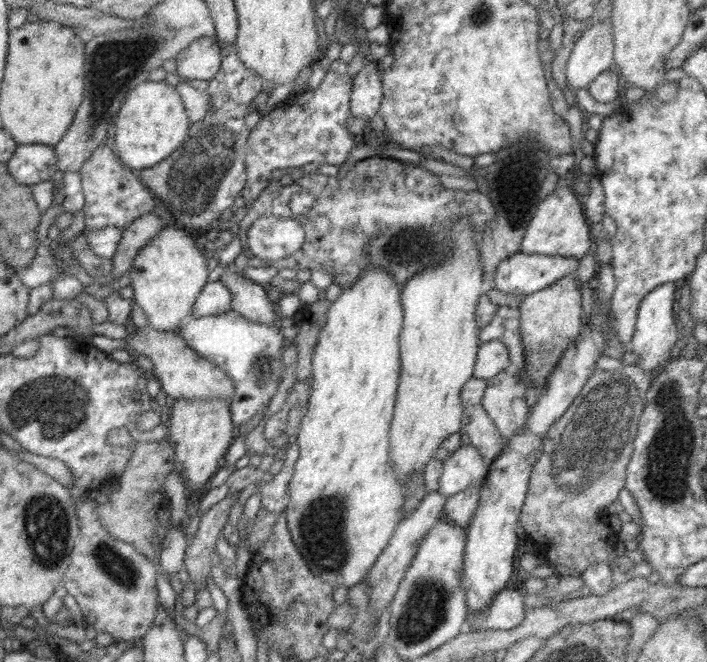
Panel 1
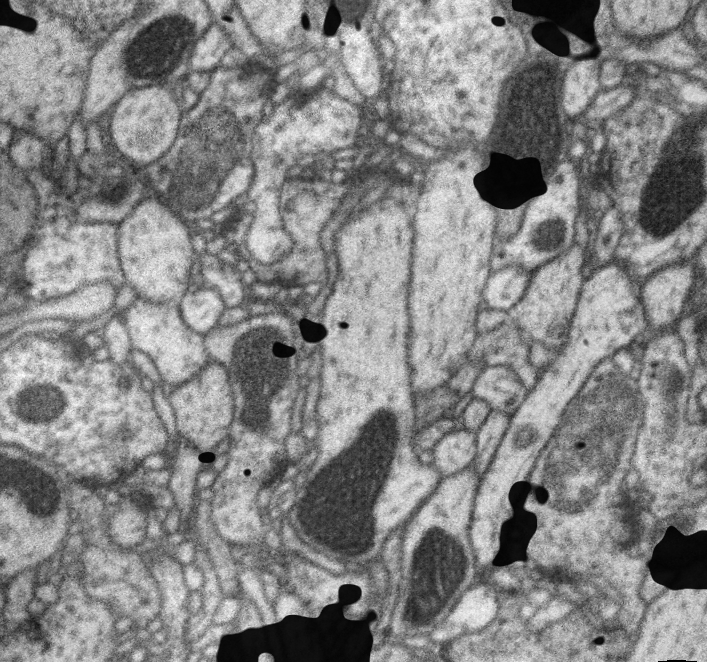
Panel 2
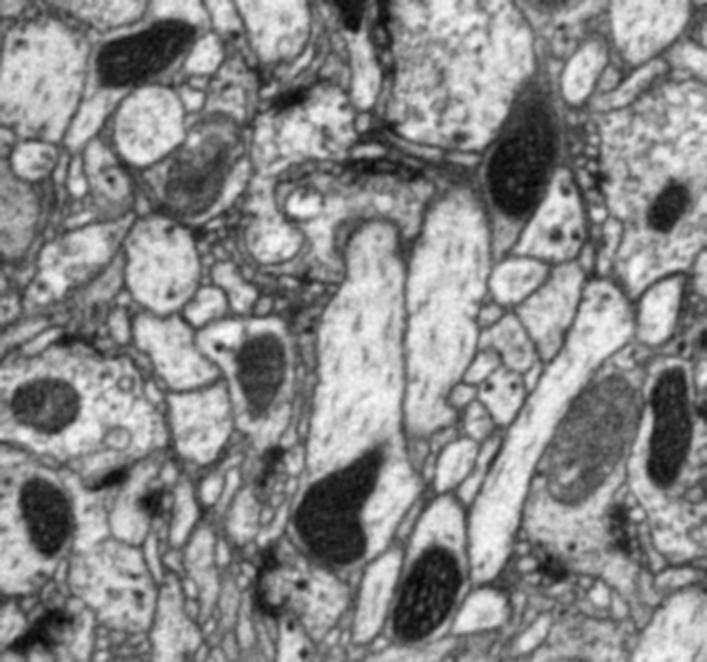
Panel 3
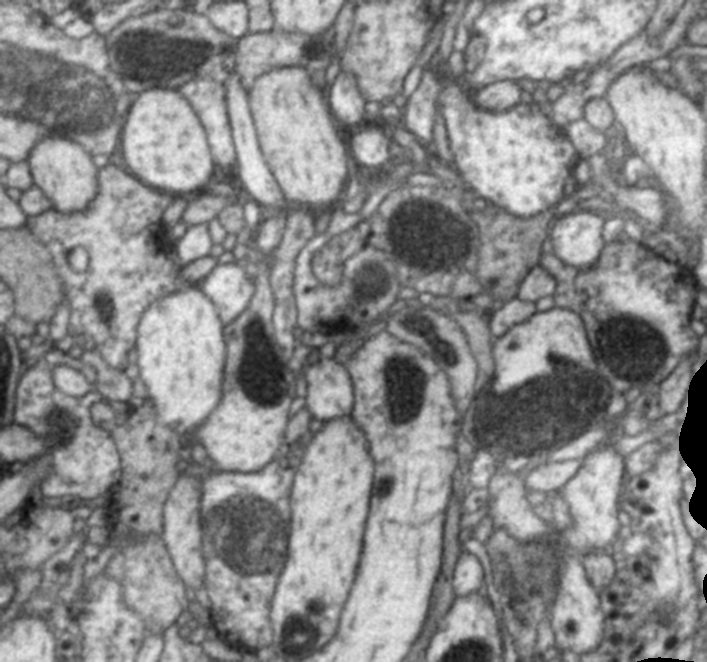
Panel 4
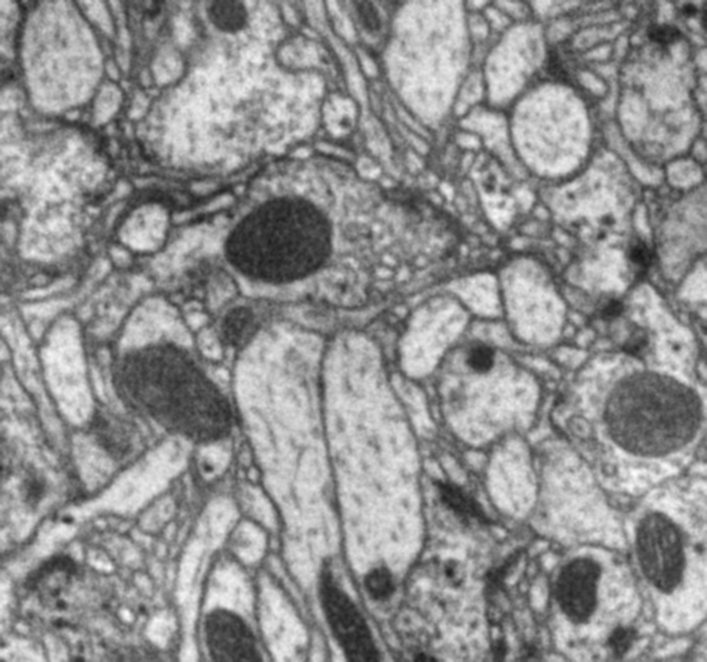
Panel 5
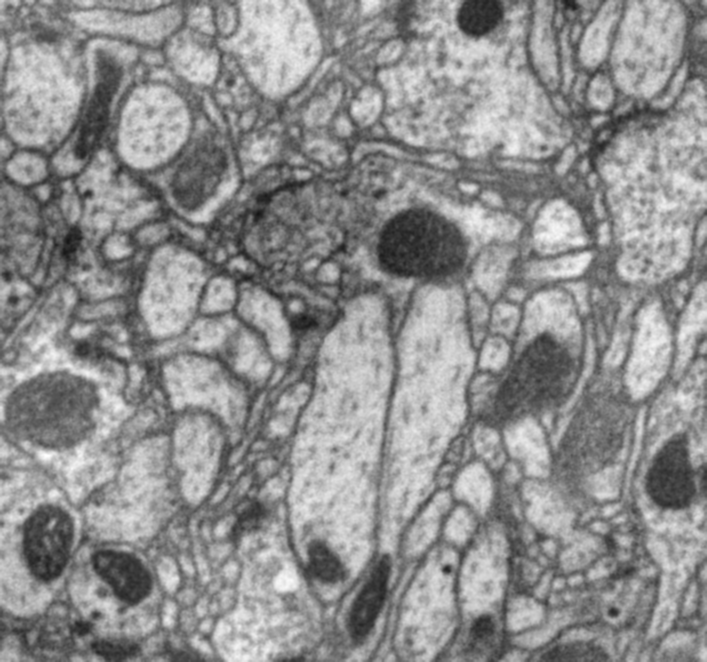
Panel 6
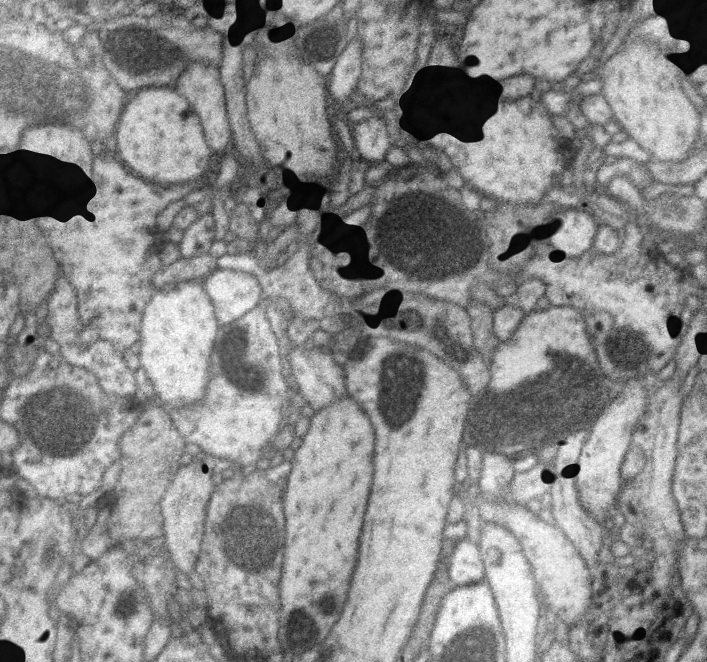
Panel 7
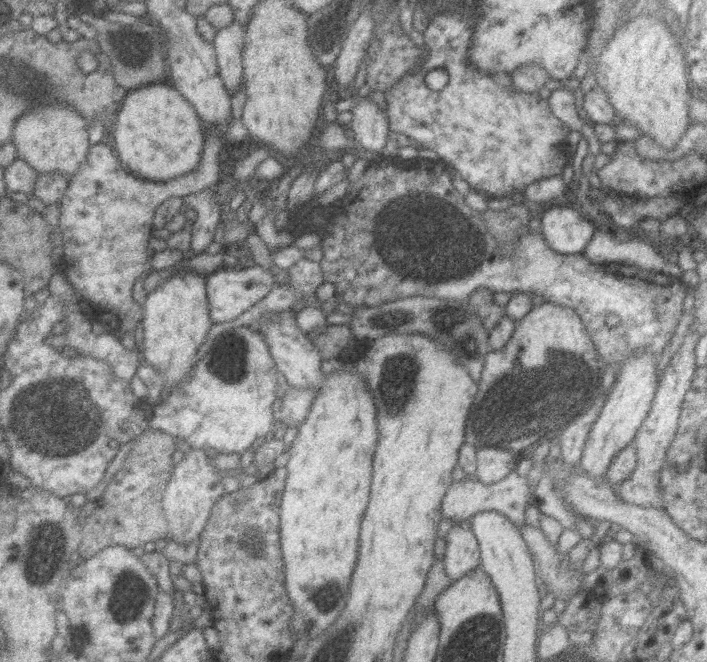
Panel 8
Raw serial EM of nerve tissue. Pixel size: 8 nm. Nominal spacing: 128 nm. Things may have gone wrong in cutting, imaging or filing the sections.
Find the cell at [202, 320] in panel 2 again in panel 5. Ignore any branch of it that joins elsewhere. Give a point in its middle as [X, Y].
[480, 291]

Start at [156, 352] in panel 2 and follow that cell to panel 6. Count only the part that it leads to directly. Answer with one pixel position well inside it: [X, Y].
[191, 382]

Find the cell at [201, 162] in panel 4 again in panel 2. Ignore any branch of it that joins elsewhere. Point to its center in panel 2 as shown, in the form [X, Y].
[143, 125]

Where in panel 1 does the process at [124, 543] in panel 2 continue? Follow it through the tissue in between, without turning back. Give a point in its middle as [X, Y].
[131, 515]

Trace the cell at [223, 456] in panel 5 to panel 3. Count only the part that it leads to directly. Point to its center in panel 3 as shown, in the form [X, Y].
[477, 423]

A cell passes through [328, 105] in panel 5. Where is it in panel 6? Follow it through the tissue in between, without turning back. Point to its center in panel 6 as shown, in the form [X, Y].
[367, 104]

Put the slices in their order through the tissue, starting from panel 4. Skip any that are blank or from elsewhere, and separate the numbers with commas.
4, 7, 8, 5, 6, 1, 3, 2

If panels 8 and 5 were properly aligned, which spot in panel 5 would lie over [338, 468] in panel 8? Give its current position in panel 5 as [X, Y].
[368, 468]

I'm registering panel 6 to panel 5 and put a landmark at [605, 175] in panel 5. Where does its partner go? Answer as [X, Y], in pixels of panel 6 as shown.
[101, 175]

